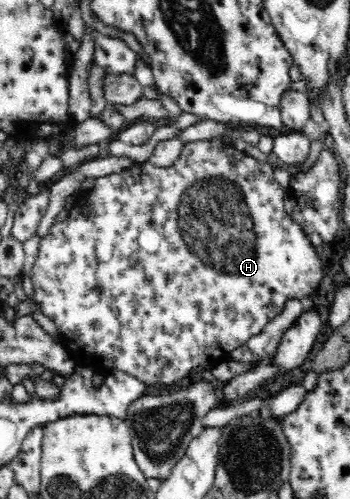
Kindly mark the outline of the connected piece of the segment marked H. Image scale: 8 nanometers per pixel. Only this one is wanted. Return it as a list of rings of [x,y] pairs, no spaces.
[[[221,139],[192,141],[184,145],[172,167],[158,167],[146,160],[122,173],[98,177],[92,188],[83,191],[77,210],[70,213],[64,221],[52,224],[49,232],[41,238],[38,255],[30,272],[30,281],[34,287],[33,300],[39,311],[55,323],[60,335],[60,345],[68,351],[78,368],[88,368],[90,372],[99,374],[117,370],[149,385],[169,385],[187,378],[199,366],[207,369],[216,367],[230,359],[234,349],[265,331],[266,324],[284,309],[286,302],[291,299],[306,301],[324,276],[318,250],[299,225],[286,215],[283,197],[284,188],[274,180],[273,167],[268,162],[260,162],[250,154],[225,144]]]

